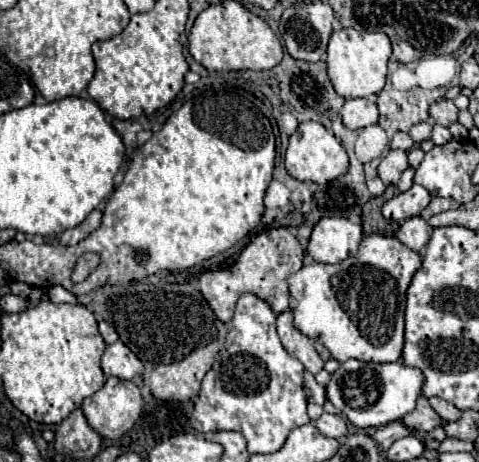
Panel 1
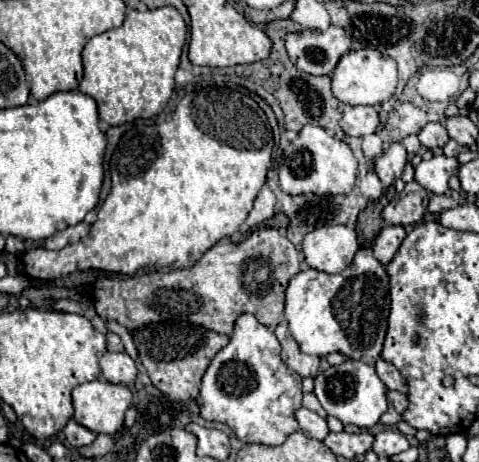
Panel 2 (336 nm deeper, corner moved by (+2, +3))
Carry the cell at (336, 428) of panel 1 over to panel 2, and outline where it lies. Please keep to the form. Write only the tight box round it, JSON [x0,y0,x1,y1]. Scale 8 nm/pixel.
[296,408,330,440]

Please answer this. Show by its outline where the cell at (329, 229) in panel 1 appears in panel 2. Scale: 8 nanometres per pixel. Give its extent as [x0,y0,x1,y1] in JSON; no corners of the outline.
[302,226,358,274]

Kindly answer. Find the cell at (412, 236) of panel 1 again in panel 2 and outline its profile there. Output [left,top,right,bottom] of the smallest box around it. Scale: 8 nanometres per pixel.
[372,226,406,266]

